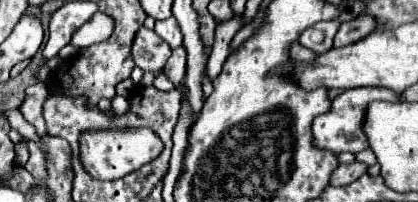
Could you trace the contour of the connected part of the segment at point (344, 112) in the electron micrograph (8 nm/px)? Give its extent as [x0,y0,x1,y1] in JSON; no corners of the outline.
[311,88,401,154]

